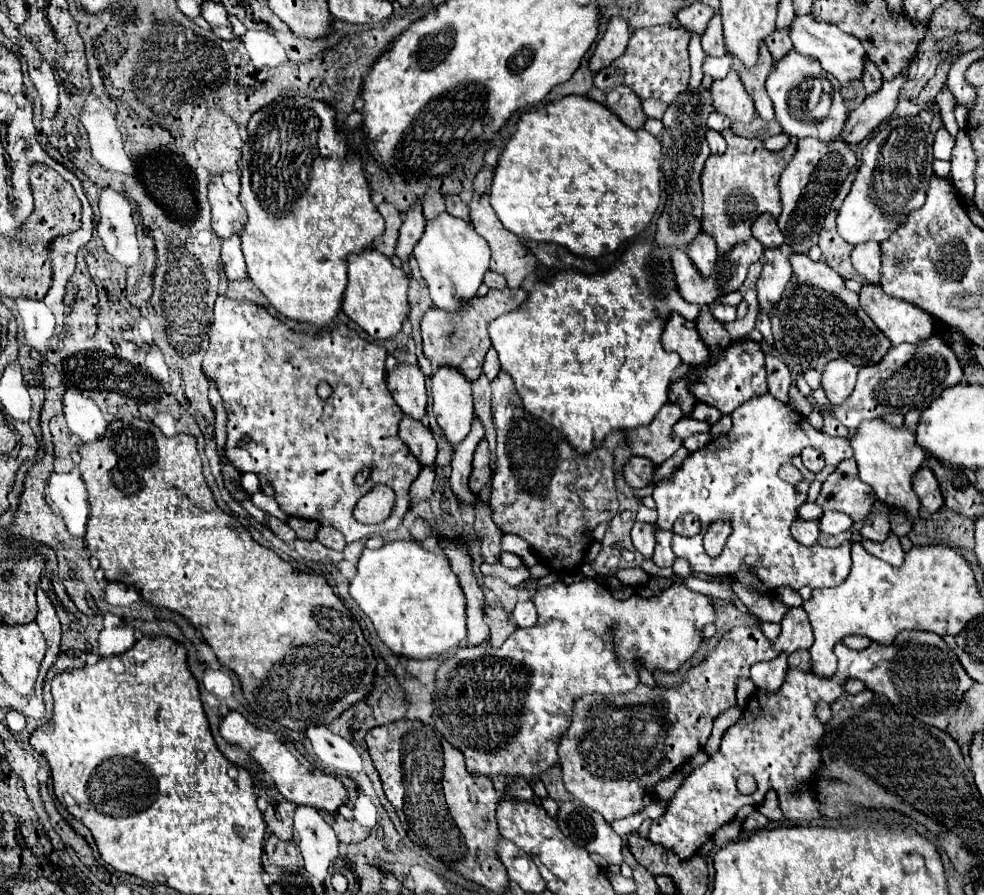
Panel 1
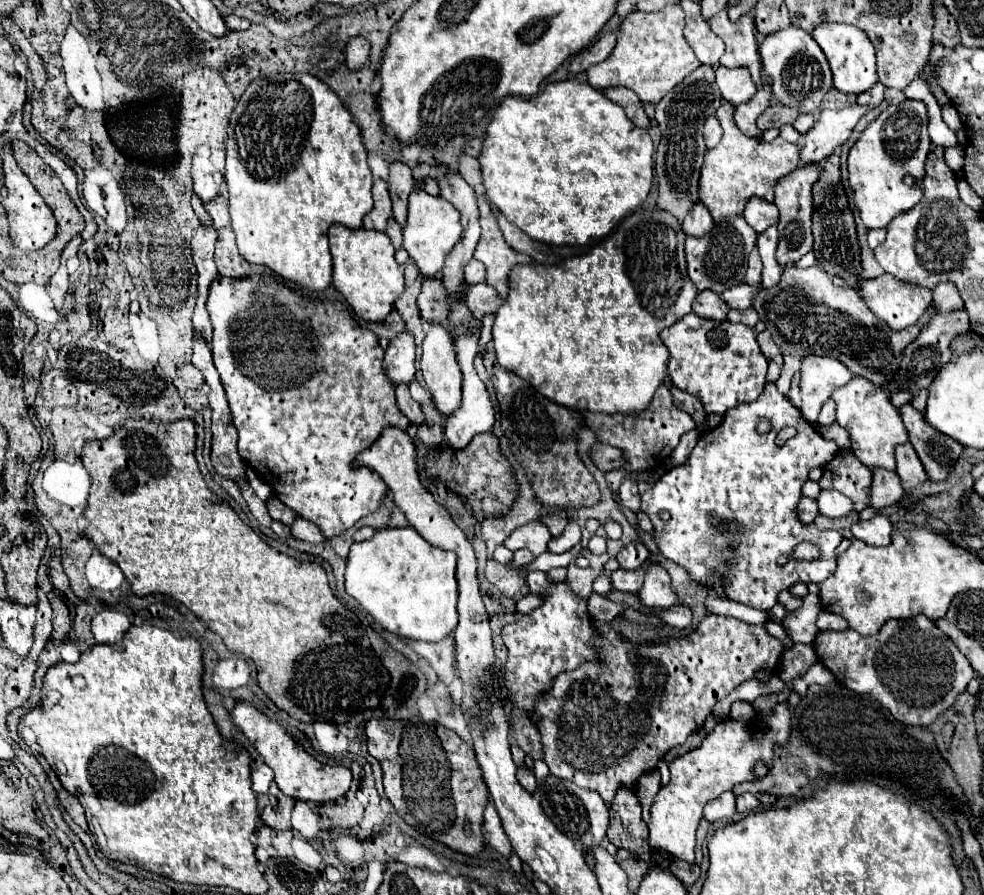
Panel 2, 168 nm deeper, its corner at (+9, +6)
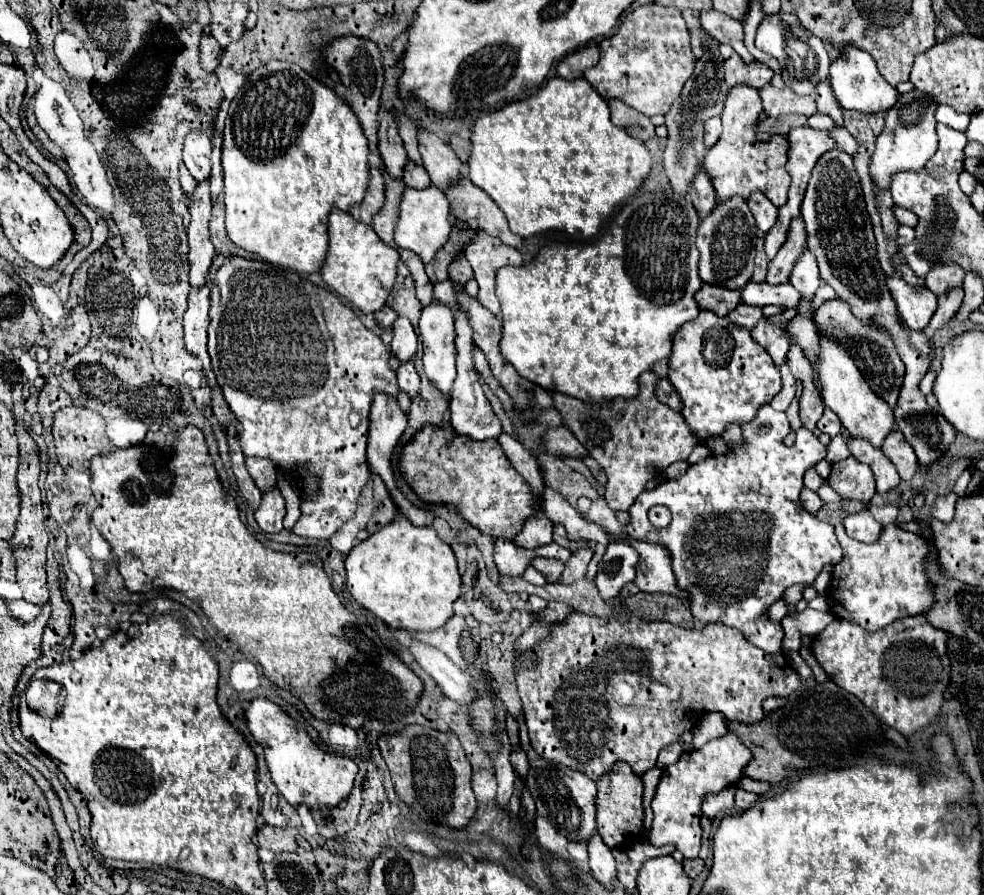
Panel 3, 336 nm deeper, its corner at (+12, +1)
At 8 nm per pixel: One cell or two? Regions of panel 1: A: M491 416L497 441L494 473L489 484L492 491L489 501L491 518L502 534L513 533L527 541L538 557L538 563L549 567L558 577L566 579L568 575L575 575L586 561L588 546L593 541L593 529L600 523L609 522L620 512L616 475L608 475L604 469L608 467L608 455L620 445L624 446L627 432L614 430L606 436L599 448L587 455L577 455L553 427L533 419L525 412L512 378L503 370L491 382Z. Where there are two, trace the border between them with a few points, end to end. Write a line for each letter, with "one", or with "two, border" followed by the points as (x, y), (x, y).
A: one

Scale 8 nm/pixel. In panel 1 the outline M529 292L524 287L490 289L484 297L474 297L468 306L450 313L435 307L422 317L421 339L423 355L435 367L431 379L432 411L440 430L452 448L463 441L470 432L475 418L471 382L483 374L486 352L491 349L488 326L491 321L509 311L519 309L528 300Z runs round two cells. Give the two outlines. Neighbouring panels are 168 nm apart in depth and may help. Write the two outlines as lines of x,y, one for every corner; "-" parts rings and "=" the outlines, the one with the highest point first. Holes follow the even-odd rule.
524,287
490,289
484,297
474,297
468,306
450,313
435,307
430,308
422,317
421,339
423,355
434,367
456,368
469,382
474,382
483,374
486,352
491,349
488,326
491,321
509,311
519,309
528,300
529,292
=
435,367
434,371
431,379
431,395
434,404
432,404
431,410
434,412
433,416
438,422
448,444
452,448
456,448
468,436
472,423
476,419
471,382
453,367

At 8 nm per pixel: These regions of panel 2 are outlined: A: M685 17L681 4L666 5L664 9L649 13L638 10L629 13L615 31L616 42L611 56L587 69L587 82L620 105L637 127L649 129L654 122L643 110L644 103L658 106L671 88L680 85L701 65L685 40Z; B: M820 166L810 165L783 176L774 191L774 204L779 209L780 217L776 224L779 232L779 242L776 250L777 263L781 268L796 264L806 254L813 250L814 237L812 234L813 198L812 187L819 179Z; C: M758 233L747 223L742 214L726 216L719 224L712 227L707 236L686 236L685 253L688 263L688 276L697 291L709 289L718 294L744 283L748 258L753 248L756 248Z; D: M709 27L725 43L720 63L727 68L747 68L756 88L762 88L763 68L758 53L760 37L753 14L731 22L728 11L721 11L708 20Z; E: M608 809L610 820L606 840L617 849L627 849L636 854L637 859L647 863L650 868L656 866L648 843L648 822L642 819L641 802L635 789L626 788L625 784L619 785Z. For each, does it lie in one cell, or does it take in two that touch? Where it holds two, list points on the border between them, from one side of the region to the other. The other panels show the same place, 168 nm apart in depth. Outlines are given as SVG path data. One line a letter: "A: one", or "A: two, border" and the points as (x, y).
A: two, border (601, 89), (612, 85), (626, 86), (637, 95), (642, 104)
B: one
C: one
D: one
E: one

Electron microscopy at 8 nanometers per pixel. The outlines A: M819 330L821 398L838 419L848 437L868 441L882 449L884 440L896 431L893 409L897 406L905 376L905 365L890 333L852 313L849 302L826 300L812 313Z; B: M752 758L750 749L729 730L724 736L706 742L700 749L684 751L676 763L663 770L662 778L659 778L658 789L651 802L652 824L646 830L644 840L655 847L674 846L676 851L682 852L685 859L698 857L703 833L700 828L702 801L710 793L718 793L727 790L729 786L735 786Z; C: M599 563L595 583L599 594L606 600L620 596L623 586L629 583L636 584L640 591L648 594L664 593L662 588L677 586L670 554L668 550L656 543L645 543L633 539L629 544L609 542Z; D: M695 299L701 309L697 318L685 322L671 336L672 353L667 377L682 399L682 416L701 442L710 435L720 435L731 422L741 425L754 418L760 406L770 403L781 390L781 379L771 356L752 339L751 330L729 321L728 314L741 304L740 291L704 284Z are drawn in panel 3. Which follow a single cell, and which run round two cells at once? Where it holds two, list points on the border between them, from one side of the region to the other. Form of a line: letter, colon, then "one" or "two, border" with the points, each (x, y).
A: two, border (820, 334), (824, 334), (843, 347), (859, 370), (863, 380), (892, 409)
B: one
C: two, border (630, 542), (639, 555), (633, 582)
D: two, border (701, 310), (707, 309), (720, 317), (727, 317)

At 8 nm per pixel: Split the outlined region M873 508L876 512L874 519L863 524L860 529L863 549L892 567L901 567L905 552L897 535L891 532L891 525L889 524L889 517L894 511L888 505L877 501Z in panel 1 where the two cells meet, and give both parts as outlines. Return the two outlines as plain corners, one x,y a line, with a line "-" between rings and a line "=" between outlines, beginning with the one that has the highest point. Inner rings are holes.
875,502
873,508
876,512
874,519
863,524
860,529
860,535
863,540
870,540
876,543
882,543
891,532
889,517
894,513
893,509
884,503
=
890,532
882,543
876,543
870,540
862,540
861,543
863,549
878,560
885,561
895,568
903,565
905,552
899,538
893,532

